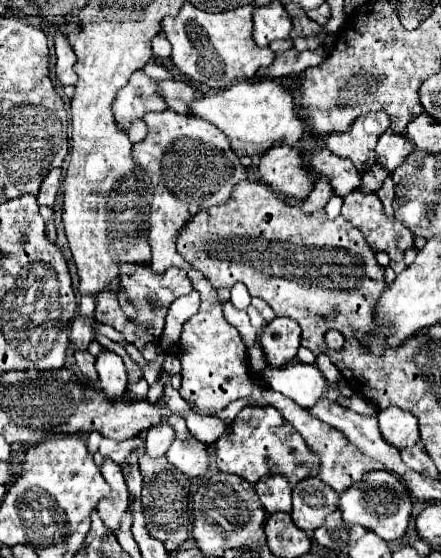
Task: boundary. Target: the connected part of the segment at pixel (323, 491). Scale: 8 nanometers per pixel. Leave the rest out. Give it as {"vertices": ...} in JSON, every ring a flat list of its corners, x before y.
{"vertices":[[305,478,293,488,291,518,301,530,317,530,339,506,339,494,319,478]]}

